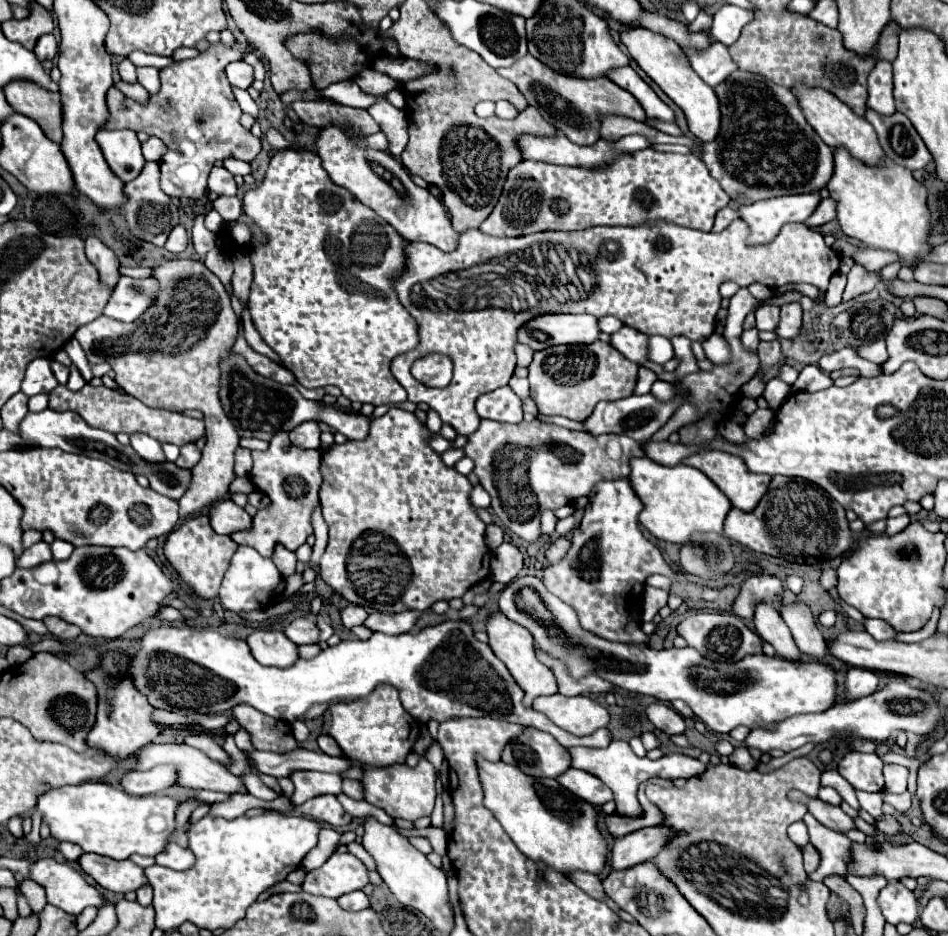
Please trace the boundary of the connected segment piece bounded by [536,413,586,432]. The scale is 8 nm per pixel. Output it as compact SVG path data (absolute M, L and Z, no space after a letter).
M539 413L536 418L543 421L543 422L553 423L553 424L559 425L559 426L567 428L567 429L586 432L586 429L584 428L582 423L567 419L565 417L545 416L545 415L541 415Z

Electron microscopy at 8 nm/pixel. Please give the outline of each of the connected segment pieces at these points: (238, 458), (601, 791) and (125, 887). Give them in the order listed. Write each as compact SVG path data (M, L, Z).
M239 447L239 449L235 451L235 475L237 475L237 477L247 477L249 471L251 471L251 465L253 465L253 461L251 461L251 451Z
M567 769L563 775L557 777L557 781L565 789L575 793L575 797L579 797L583 801L591 801L593 805L603 805L613 799L613 791L607 785L603 785L597 777L581 771L581 769Z
M85 853L79 859L79 865L87 875L91 875L101 887L113 893L137 891L143 885L149 885L143 869L133 861L115 861L109 857L99 857L95 853Z

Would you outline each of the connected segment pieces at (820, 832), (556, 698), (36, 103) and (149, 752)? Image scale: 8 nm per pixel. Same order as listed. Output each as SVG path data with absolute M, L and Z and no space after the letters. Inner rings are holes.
M807 813L803 817L803 823L809 829L811 843L815 845L815 849L821 855L821 863L819 863L817 871L813 871L809 875L809 879L823 881L831 873L845 875L847 865L851 863L851 839L843 833L835 833L831 829L827 829L811 813Z
M555 693L549 697L537 697L533 709L545 713L557 727L573 735L591 735L595 729L607 727L609 723L607 709L583 695L565 697Z
M11 81L11 85L3 87L3 93L7 103L11 103L17 113L37 121L51 141L61 143L63 131L59 93L51 93L33 81Z
M167 743L167 745L145 745L143 749L139 749L139 757L137 757L137 769L151 769L155 765L163 765L163 763L171 763L171 765L177 765L177 785L183 785L183 787L191 787L191 789L209 789L209 791L221 791L221 793L229 793L229 795L235 795L235 793L247 793L245 785L235 777L231 775L221 763L217 761L211 761L207 755L203 755L199 749L195 747L189 747L189 745L173 745L173 743Z

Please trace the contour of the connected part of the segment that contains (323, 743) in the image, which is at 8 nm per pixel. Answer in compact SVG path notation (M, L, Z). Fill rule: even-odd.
M319 735L319 747L321 747L321 751L323 751L323 753L327 753L327 755L343 757L343 753L341 753L339 745L337 745L337 743L335 743L335 739L333 739L333 737L329 737L329 735Z

